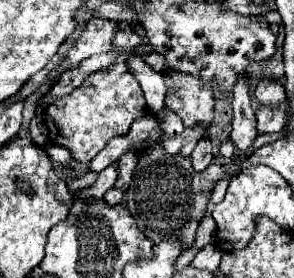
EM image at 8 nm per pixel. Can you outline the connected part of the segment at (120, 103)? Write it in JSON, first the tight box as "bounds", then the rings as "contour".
{"bounds":[44,58,148,162],"contour":[[[118,58],[112,66],[90,74],[82,86],[68,96],[54,100],[44,112],[44,122],[54,144],[66,146],[76,160],[90,162],[112,138],[126,134],[130,124],[146,112],[148,108],[140,84],[128,72],[124,58]]]}

